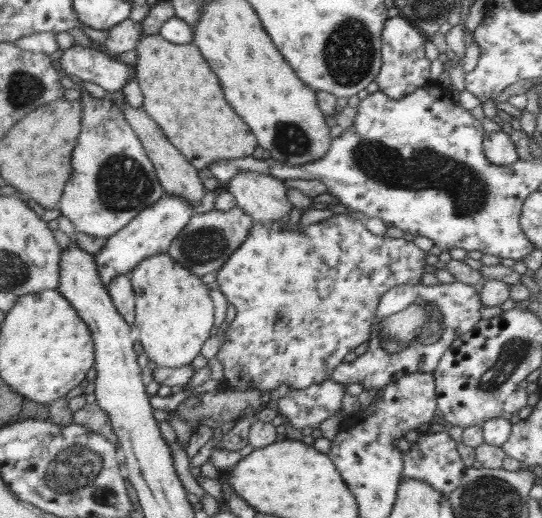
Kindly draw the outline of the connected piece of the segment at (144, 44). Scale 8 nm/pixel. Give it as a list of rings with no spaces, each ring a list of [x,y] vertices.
[[[151,34],[140,38],[136,45],[137,61],[134,66],[136,78],[143,94],[142,108],[151,116],[151,119],[163,130],[171,144],[188,159],[195,170],[209,168],[209,164],[219,159],[237,159],[243,156],[252,156],[258,147],[255,136],[250,127],[243,123],[229,103],[223,99],[223,90],[219,87],[219,79],[209,69],[209,64],[201,55],[199,48],[193,43],[179,45],[171,43],[161,37],[161,34]]]

